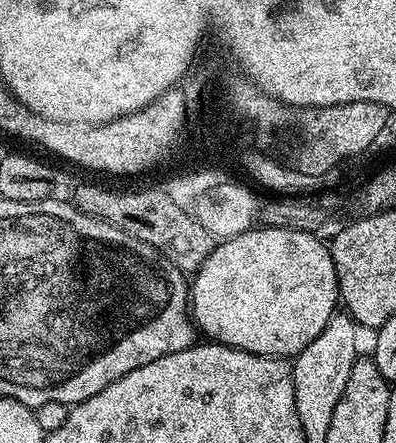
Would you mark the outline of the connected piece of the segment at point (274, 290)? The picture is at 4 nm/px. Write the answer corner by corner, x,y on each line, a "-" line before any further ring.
253,227
242,235
219,242
190,281
193,326
203,336
204,333
208,336
205,338
221,345
263,357
295,358
322,333
322,327
326,327
338,312
340,284
334,271
332,251
318,238
316,233
306,231

